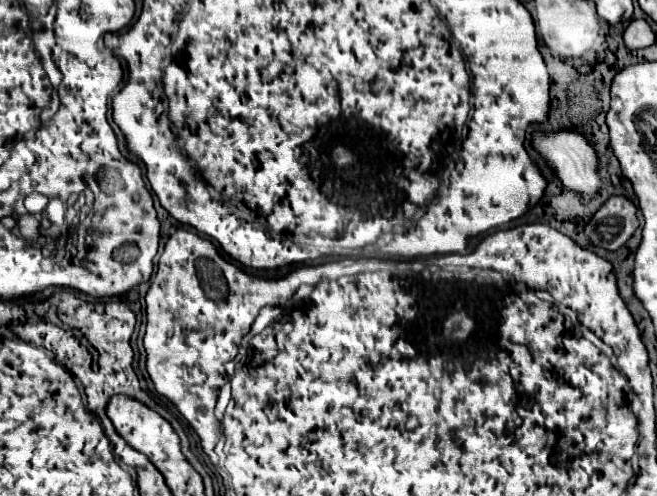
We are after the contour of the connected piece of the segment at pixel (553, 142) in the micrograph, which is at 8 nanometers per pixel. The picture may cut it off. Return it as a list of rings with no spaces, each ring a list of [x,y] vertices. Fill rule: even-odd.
[[[563,130],[563,132],[537,132],[533,134],[533,146],[543,158],[549,162],[549,166],[555,170],[555,174],[561,178],[563,188],[577,190],[583,196],[595,194],[599,188],[599,176],[597,176],[597,156],[591,144],[575,130]]]

